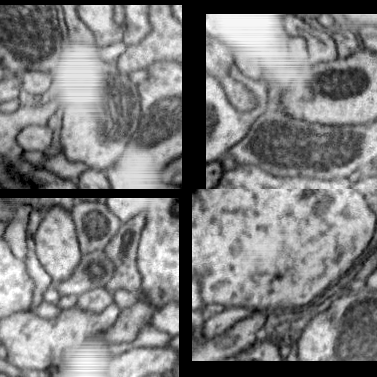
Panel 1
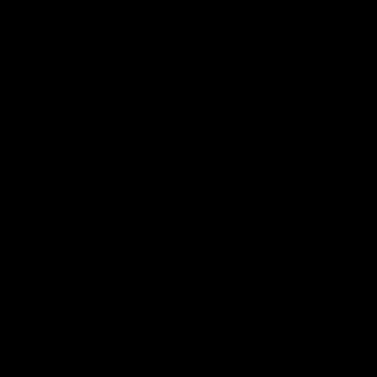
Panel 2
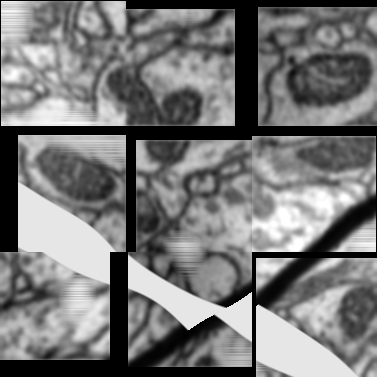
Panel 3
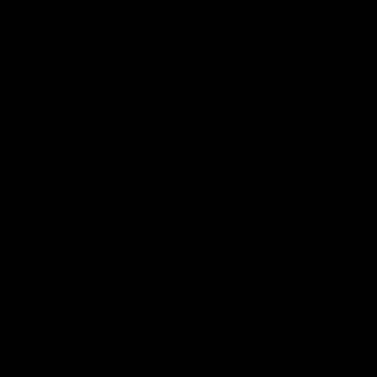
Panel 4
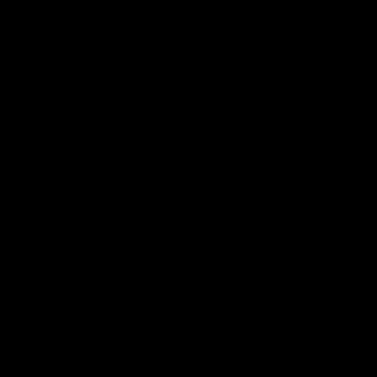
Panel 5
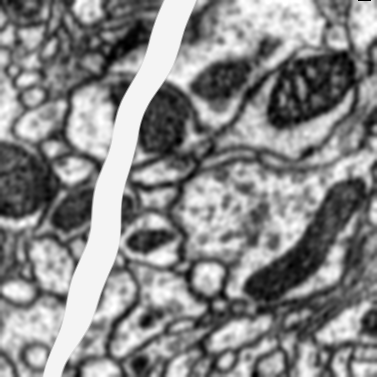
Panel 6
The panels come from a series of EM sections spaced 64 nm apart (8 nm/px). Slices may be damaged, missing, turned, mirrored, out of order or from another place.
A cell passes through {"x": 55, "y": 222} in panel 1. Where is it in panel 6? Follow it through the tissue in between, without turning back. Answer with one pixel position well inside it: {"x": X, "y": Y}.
{"x": 53, "y": 266}

